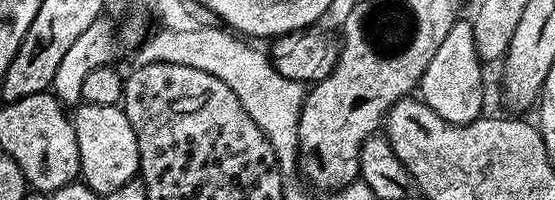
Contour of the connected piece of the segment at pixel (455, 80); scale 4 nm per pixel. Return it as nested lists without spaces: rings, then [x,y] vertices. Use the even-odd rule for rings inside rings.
[[[453,20],[449,33],[434,53],[420,79],[419,96],[447,123],[470,124],[483,114],[483,70],[477,47],[474,45],[471,20]]]

